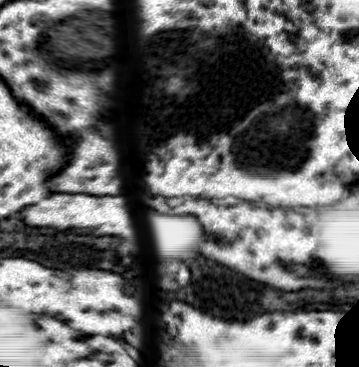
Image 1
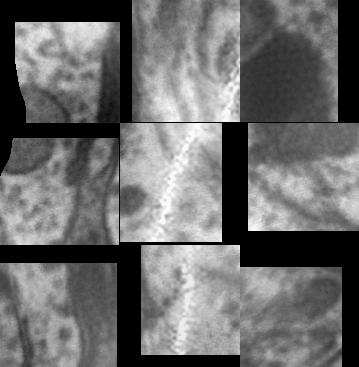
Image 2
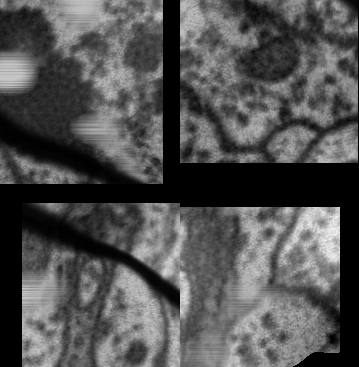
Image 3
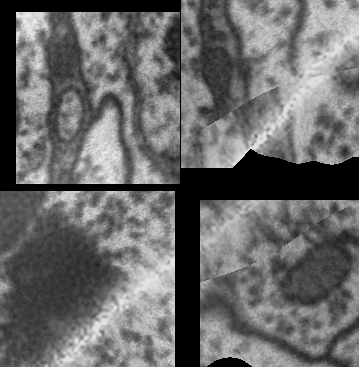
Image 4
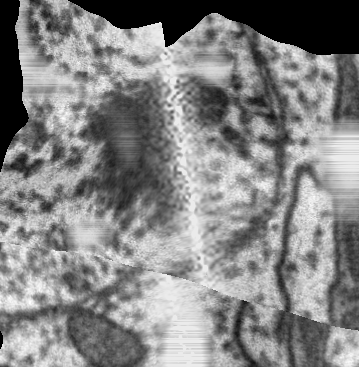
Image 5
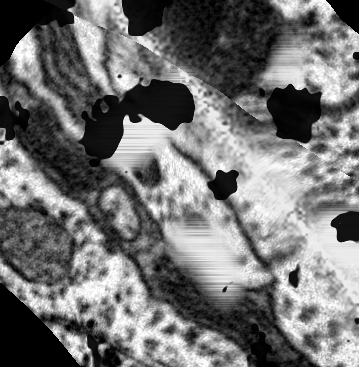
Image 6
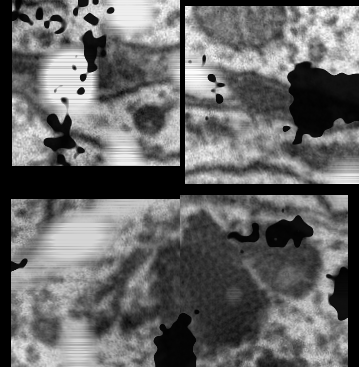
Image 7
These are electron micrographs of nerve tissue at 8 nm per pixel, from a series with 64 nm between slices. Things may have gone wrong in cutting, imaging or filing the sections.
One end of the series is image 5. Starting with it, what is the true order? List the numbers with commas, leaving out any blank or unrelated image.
5, 4, 1, 3, 2, 7, 6

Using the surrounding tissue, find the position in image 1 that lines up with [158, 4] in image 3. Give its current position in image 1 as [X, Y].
[350, 13]

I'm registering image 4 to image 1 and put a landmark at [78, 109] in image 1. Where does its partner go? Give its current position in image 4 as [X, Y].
[264, 280]

